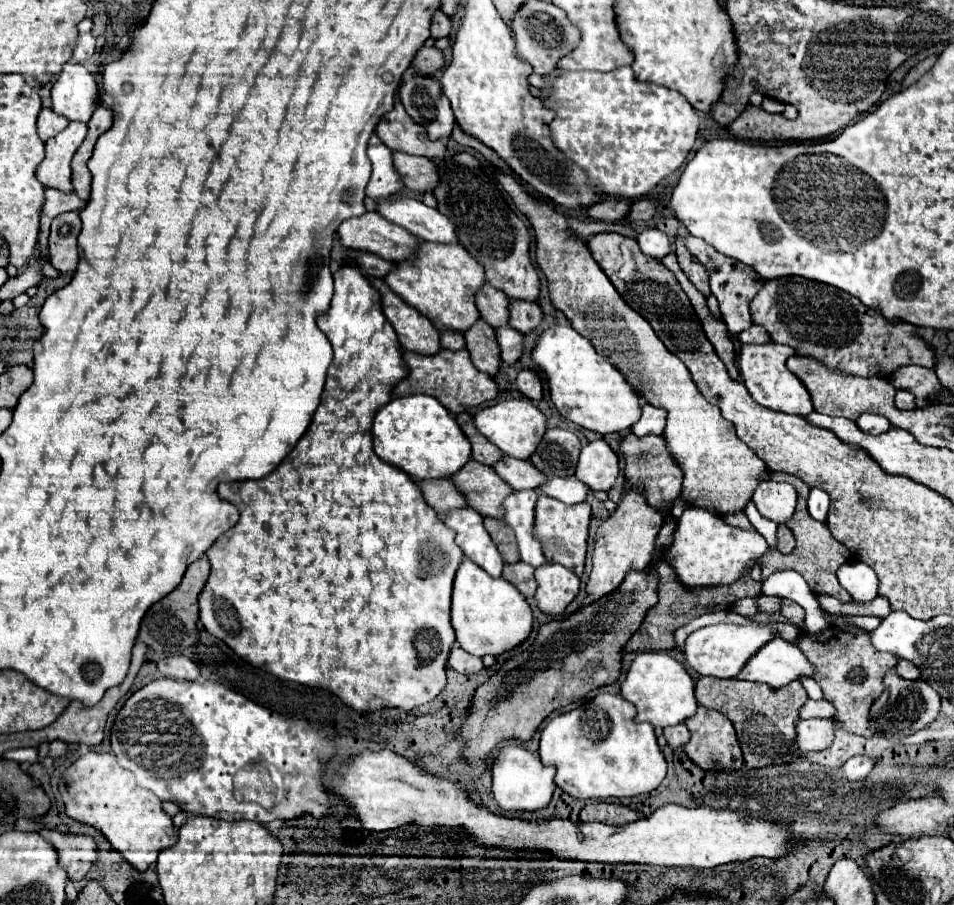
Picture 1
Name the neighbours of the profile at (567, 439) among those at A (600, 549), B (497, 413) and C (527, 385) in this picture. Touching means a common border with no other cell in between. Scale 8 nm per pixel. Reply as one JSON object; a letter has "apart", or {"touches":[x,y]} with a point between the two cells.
{"A":"apart","B":{"touches":[538,442]},"C":"apart"}

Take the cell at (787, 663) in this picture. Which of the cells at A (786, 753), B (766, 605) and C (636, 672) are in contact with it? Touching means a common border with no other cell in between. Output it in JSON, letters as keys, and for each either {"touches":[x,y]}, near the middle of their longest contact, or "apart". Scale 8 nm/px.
{"A":{"touches":[765,682]},"B":"apart","C":"apart"}

